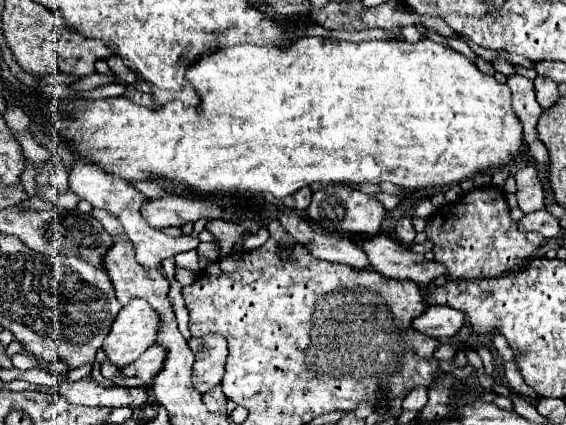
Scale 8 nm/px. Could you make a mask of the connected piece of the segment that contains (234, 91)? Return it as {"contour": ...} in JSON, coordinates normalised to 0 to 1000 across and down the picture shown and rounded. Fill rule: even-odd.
{"contour":[[[528,89],[518,108],[504,118],[486,113],[458,113],[447,104],[394,113],[376,127],[359,132],[345,155],[330,169],[334,193],[355,221],[355,254],[323,254],[320,240],[299,240],[281,259],[267,259],[246,249],[224,231],[186,231],[161,235],[157,259],[136,264],[129,282],[118,287],[118,306],[108,311],[111,325],[125,329],[125,348],[147,367],[164,376],[175,395],[193,409],[214,414],[221,424],[263,424],[267,414],[281,414],[295,428],[320,428],[352,452],[479,452],[482,461],[511,461],[535,438],[553,428],[581,433],[581,428],[694,428],[708,442],[772,442],[790,433],[807,433],[814,424],[836,419],[846,405],[860,405],[867,395],[903,391],[920,376],[928,362],[924,296],[913,268],[903,254],[903,212],[896,198],[882,198],[871,179],[860,179],[843,165],[843,155],[825,141],[818,127],[797,118],[793,108],[769,104],[761,94],[744,94],[737,104],[723,99],[684,99],[684,94],[655,94],[655,99],[610,99],[588,89]]]}

